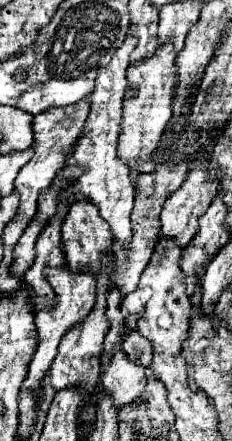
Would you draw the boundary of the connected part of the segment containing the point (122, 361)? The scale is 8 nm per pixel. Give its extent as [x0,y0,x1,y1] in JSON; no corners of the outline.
[101,284,147,410]

